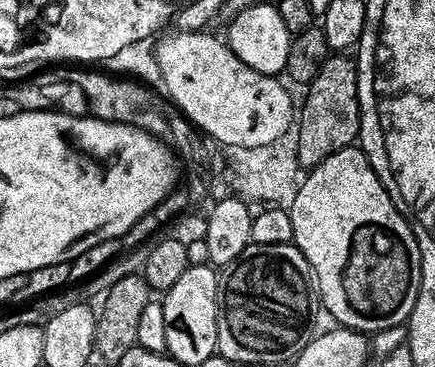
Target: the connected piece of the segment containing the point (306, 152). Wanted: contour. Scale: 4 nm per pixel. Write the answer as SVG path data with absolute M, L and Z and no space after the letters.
M331 55L325 63L321 63L321 71L306 86L303 106L297 109L297 129L299 134L293 137L299 162L303 167L320 165L329 155L333 155L342 148L354 146L359 140L359 70L356 62L347 55Z

